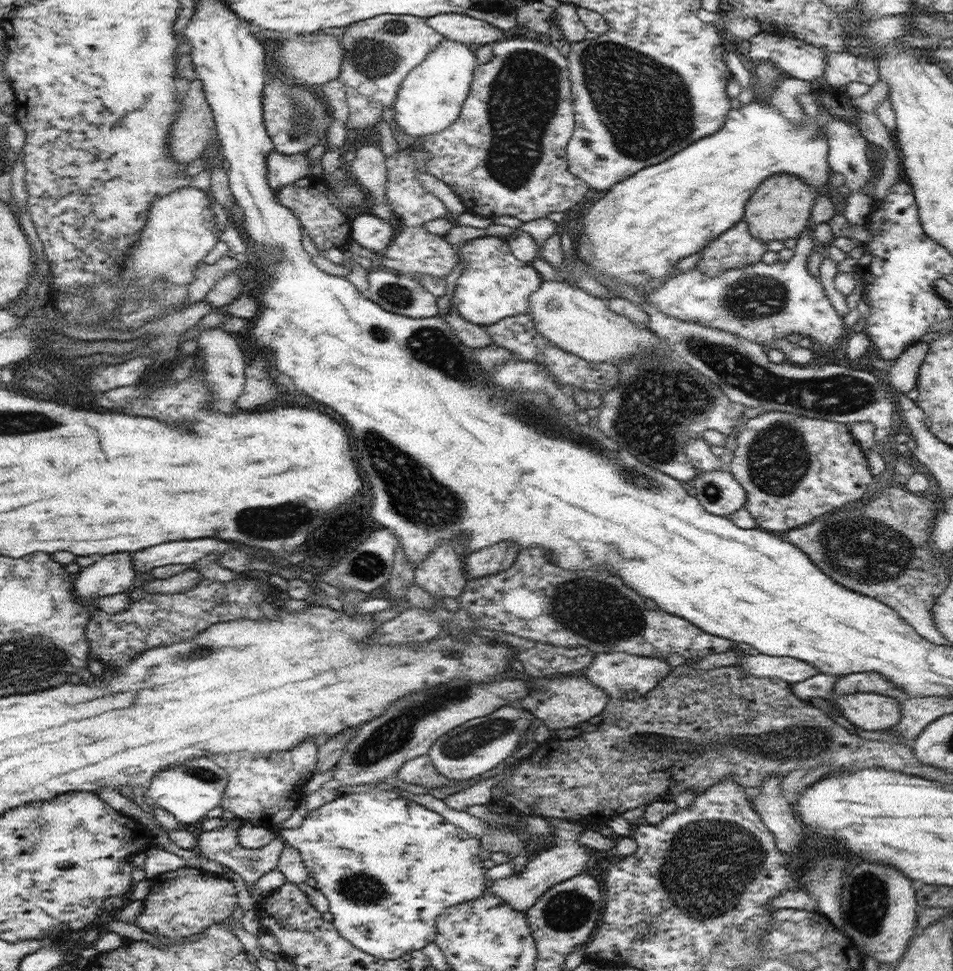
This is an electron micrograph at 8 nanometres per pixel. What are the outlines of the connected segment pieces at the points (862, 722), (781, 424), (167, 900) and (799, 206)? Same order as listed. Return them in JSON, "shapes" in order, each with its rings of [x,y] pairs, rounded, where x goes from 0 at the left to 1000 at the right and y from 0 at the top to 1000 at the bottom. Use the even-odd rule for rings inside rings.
{"shapes":[[[[897,713],[880,715],[876,721],[885,736],[905,752],[929,752],[937,750],[945,740],[946,721],[919,715],[918,713]]],[[[804,423],[785,433],[778,442],[773,443],[772,448],[774,459],[769,465],[766,485],[783,507],[783,518],[780,523],[785,525],[786,529],[792,535],[794,543],[797,545],[804,547],[812,546],[812,549],[823,549],[814,548],[814,546],[829,546],[829,544],[835,545],[848,541],[855,535],[863,535],[872,526],[881,524],[882,522],[885,523],[889,518],[905,514],[907,508],[911,505],[911,501],[917,496],[917,489],[911,480],[906,461],[893,446],[891,437],[865,432],[851,432],[833,425]]],[[[195,891],[187,896],[171,898],[158,904],[157,908],[157,918],[150,927],[151,937],[142,952],[161,963],[188,967],[215,960],[222,952],[242,943],[249,933],[246,910],[232,899],[218,898],[210,893]]],[[[814,179],[804,183],[797,194],[789,200],[789,204],[783,210],[783,222],[786,239],[790,244],[801,247],[803,250],[809,247],[827,247],[837,245],[838,241],[849,233],[851,218],[857,202],[848,194],[837,181],[831,179]]]]}

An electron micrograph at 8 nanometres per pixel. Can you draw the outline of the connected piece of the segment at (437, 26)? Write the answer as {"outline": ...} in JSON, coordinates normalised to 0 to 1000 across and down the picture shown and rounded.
{"outline":[[[458,14],[447,19],[447,25],[462,34],[466,40],[483,45],[510,46],[520,44],[528,37],[527,31],[508,21],[493,19],[489,14]]]}

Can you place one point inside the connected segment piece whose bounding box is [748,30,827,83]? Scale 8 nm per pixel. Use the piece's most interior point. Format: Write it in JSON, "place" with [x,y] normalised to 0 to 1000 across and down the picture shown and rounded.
{"place":[842,63]}

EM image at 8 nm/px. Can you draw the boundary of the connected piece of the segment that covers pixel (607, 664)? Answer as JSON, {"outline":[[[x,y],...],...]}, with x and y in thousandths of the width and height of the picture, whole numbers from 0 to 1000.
{"outline":[[[627,671],[624,673],[621,684],[612,692],[617,700],[631,709],[641,719],[657,719],[659,721],[673,719],[682,713],[705,689],[709,680],[699,678],[682,678],[669,676],[660,671]]]}

